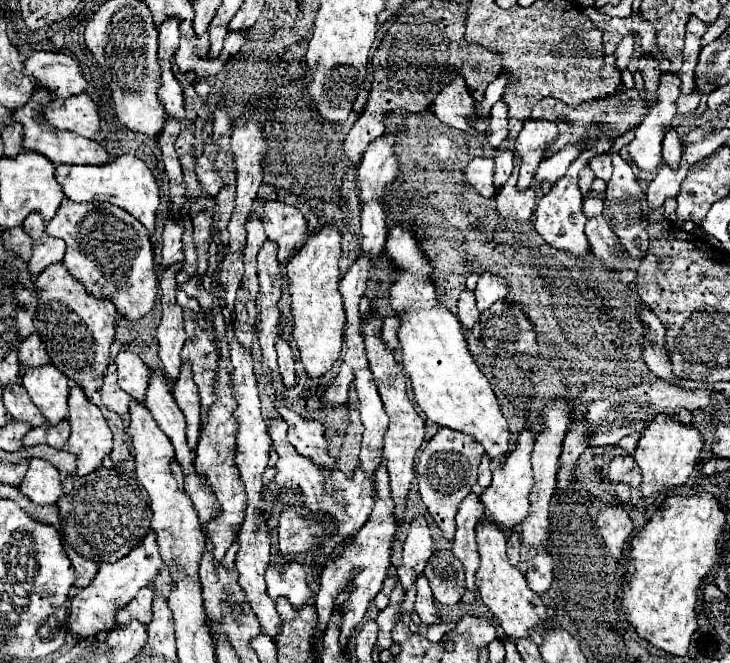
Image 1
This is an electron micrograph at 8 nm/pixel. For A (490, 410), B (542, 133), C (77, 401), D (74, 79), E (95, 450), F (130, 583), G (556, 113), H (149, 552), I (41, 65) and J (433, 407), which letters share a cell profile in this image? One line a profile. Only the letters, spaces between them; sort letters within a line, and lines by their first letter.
A J
B
C E
D I
F H
G

